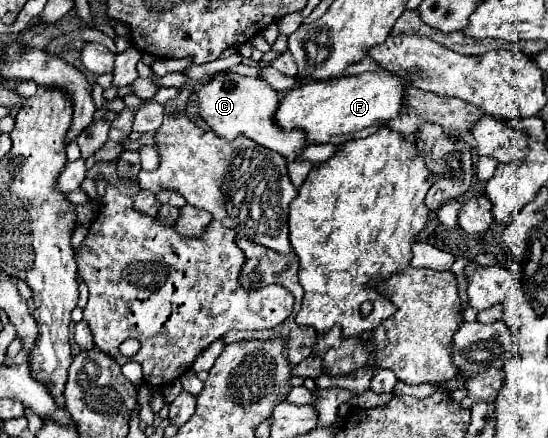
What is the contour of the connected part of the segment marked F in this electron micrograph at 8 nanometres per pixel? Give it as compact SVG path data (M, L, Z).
M384 70L364 72L358 76L330 78L322 82L308 82L296 86L282 96L276 114L272 114L274 124L282 130L302 130L306 134L306 144L342 144L356 138L366 138L374 134L380 124L386 124L402 108L404 88L410 86L408 80L386 74Z

